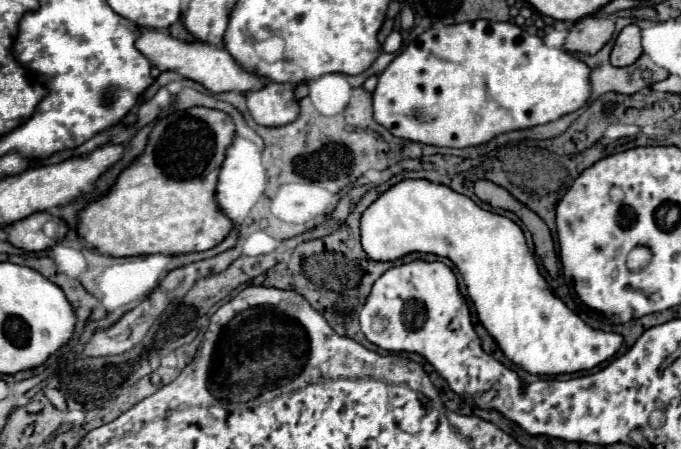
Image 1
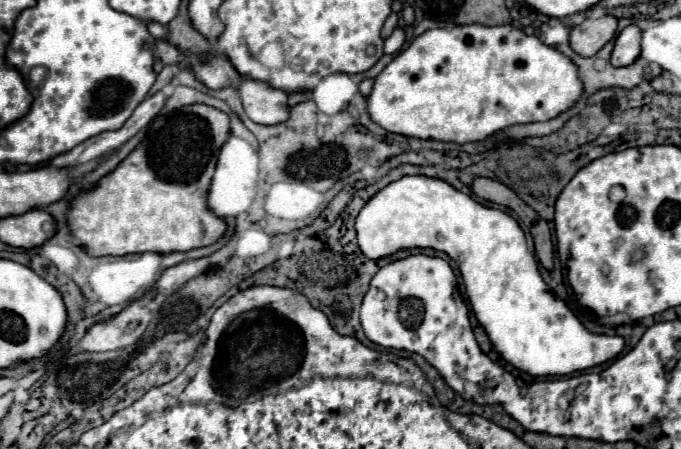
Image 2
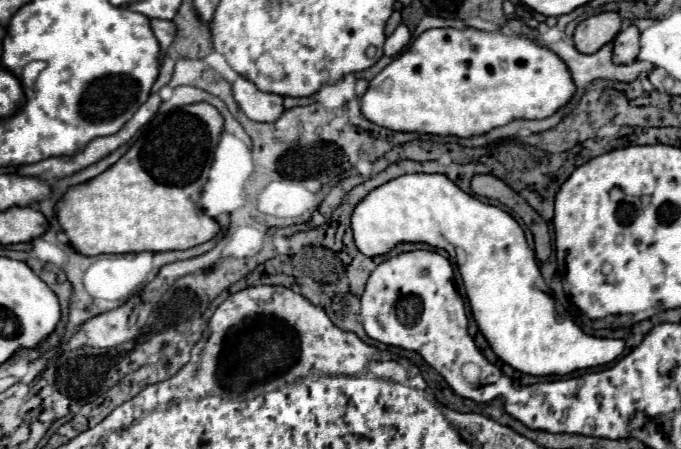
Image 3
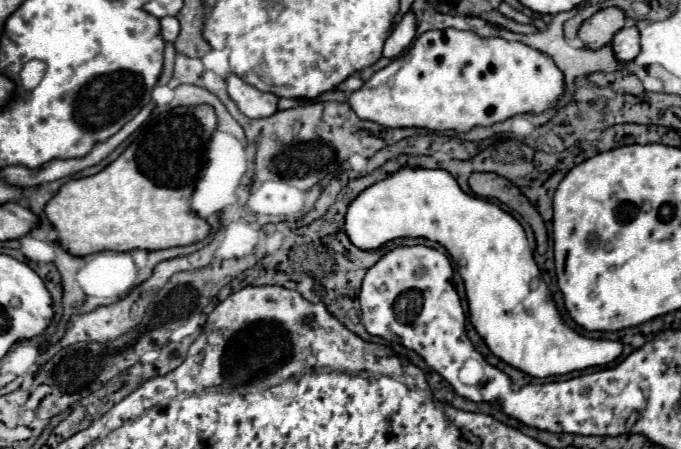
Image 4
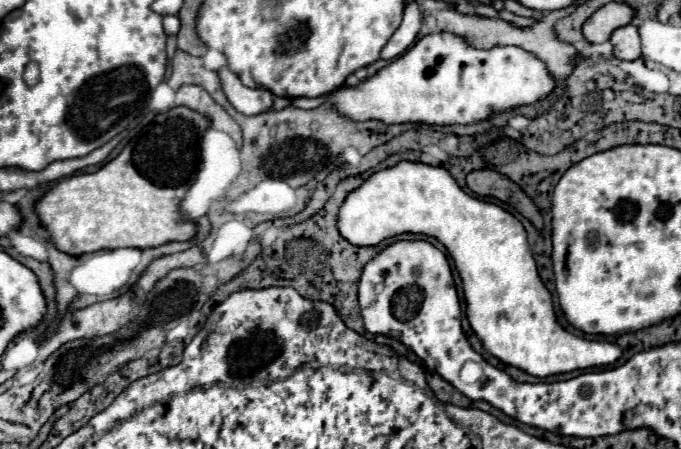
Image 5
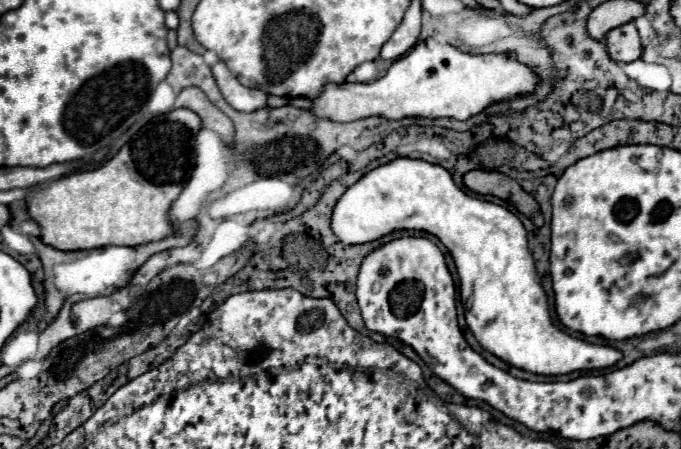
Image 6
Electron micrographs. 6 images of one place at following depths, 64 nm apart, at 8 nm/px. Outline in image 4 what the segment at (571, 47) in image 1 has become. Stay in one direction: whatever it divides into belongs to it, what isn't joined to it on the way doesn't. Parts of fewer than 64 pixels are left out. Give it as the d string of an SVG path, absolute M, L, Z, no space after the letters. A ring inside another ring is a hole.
M610 6L610 8L602 8L600 12L596 12L592 18L588 18L586 22L582 22L578 38L586 42L586 46L590 50L602 48L606 44L610 44L612 36L626 24L626 14L624 10Z

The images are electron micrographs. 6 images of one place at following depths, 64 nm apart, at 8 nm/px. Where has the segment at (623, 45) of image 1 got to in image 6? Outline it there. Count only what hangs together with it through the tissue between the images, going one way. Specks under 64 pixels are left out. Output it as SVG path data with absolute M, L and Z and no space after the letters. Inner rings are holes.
M634 22L612 28L604 36L604 42L610 58L616 62L634 62L642 56L642 44L640 44L640 36Z

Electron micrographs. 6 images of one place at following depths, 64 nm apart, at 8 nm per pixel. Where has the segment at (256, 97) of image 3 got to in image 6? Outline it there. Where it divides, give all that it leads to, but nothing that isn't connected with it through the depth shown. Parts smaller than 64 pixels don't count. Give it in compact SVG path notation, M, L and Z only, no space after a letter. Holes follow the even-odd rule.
M216 62L216 64L212 66L212 74L214 74L214 80L216 80L216 84L218 84L224 100L226 100L234 110L254 112L254 110L266 106L268 94L262 92L262 90L256 90L256 88L246 88L246 86L242 86L242 84L230 74L230 70L226 68L224 62Z

